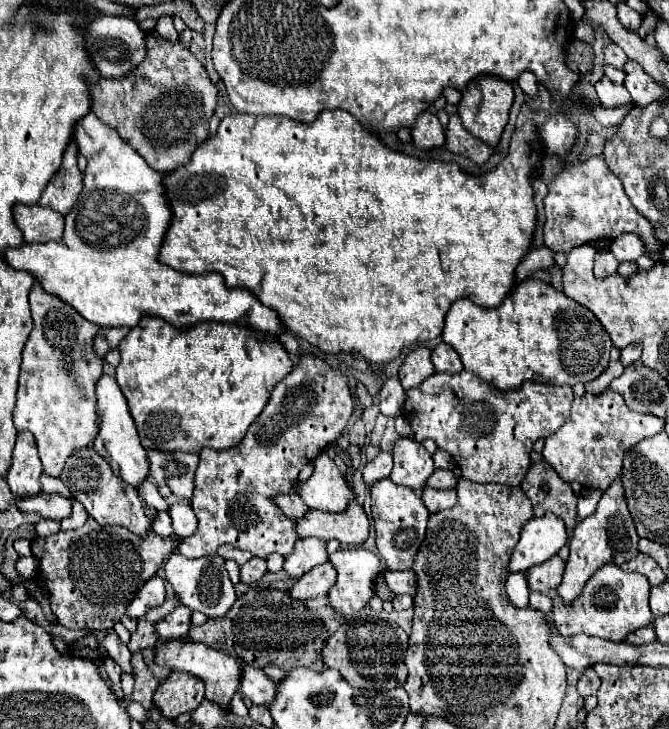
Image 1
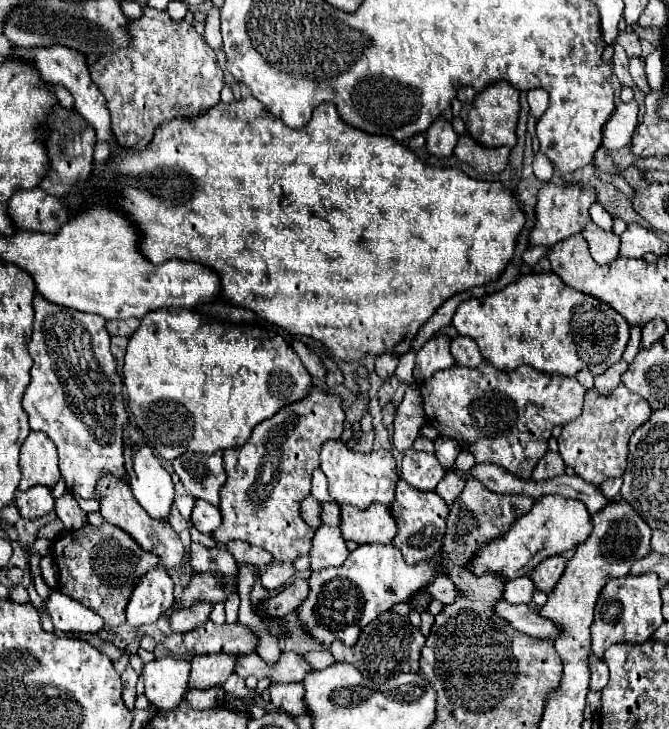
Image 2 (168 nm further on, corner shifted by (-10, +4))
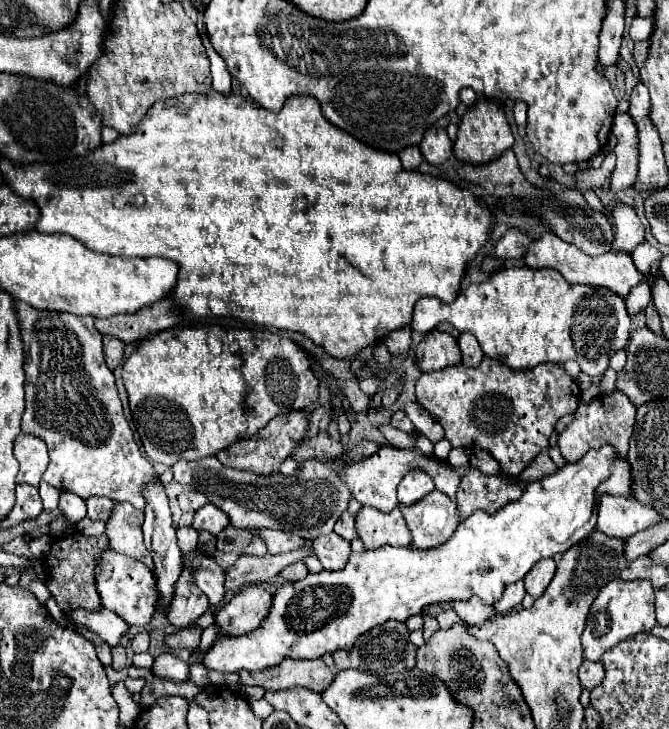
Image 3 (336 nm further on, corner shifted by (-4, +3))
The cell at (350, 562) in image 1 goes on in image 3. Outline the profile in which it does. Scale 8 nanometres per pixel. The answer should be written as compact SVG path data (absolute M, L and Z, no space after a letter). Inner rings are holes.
M604 445L600 449L588 451L580 461L568 463L546 479L534 481L518 501L508 503L494 515L484 511L472 513L464 523L458 525L454 535L440 547L434 549L410 549L410 547L392 547L384 545L374 551L352 553L346 567L340 571L320 571L308 573L306 579L294 581L276 589L272 611L264 623L246 635L228 637L218 641L204 657L204 667L222 671L222 673L238 673L242 669L262 671L278 665L284 657L292 659L316 659L324 653L334 653L338 649L352 649L356 639L368 629L386 623L388 619L406 621L410 615L418 615L424 607L436 603L434 589L446 589L446 581L450 581L450 599L468 599L472 595L480 597L484 603L494 605L506 585L524 579L524 575L532 569L538 559L552 557L556 553L568 551L572 545L590 535L596 527L596 501L602 493L612 495L630 495L630 467L626 459L616 457L614 449Z

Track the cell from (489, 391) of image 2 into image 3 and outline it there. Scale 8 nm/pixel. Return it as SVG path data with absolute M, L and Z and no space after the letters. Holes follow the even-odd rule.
M484 357L478 367L452 365L422 373L416 383L416 401L444 427L452 447L488 451L506 475L520 475L548 447L554 423L578 409L578 395L578 381L568 377L562 365L542 363L534 369L514 371L490 357Z

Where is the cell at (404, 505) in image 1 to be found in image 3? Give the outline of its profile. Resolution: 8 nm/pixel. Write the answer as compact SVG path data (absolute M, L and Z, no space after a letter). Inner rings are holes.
M432 491L412 507L400 507L412 533L412 549L432 549L446 543L458 527L456 501Z

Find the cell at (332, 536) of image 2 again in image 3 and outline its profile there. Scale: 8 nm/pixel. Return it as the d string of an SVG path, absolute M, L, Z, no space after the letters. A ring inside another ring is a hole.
M334 531L328 535L320 535L320 539L314 539L310 543L314 555L320 559L322 567L332 571L332 569L342 569L348 561L350 551L350 543L346 539L340 539L340 535L336 535Z

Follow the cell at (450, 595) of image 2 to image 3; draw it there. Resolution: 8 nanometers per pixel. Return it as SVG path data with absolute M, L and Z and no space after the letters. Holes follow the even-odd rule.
M482 599L456 601L456 603L450 603L450 607L458 613L460 619L472 625L484 623L484 619L492 619L492 615L496 615L496 609L492 605L486 605Z

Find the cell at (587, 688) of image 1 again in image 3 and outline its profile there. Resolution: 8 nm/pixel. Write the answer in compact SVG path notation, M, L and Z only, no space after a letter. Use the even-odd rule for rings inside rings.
M584 661L580 665L580 683L582 683L582 689L594 689L596 685L600 685L604 679L604 667L600 661Z

